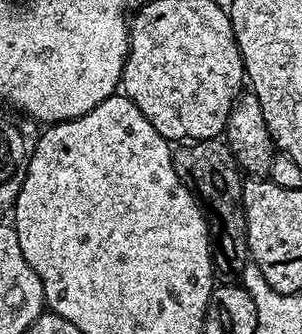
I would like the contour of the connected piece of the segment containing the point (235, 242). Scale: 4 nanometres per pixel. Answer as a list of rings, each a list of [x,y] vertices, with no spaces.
[[[222,137],[196,138],[176,145],[173,150],[175,171],[188,184],[193,184],[207,221],[207,231],[211,237],[211,257],[220,275],[242,275],[249,264],[247,252],[247,217],[243,207],[244,175],[233,152]]]

